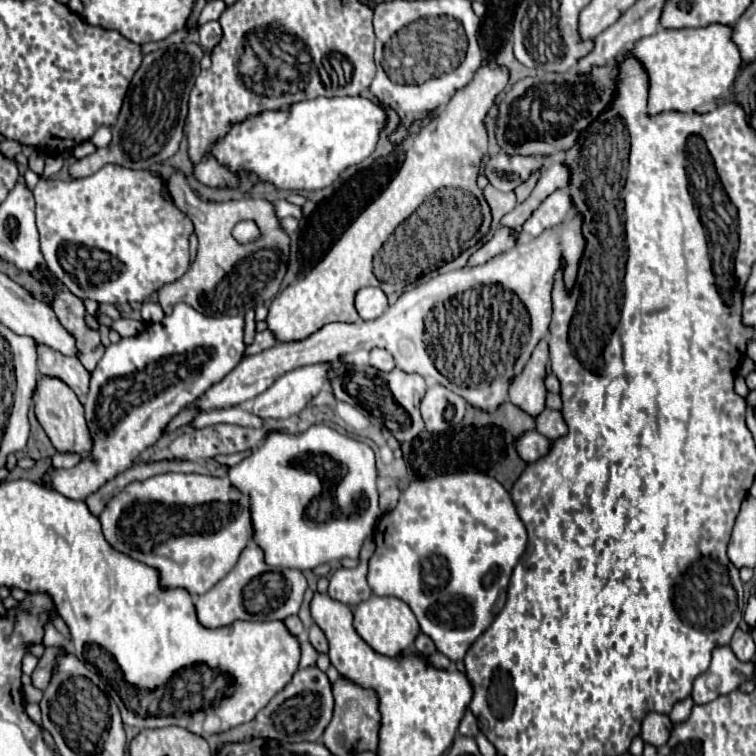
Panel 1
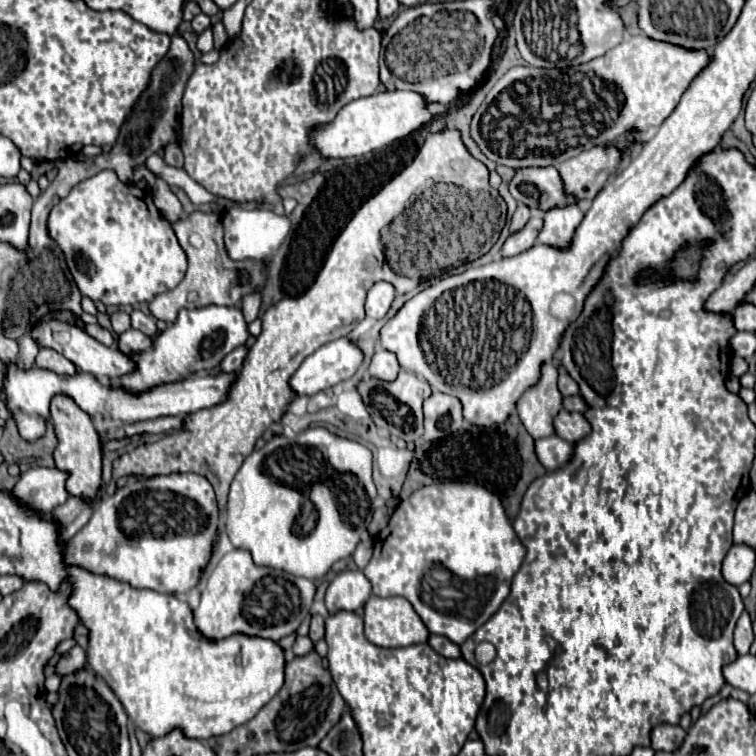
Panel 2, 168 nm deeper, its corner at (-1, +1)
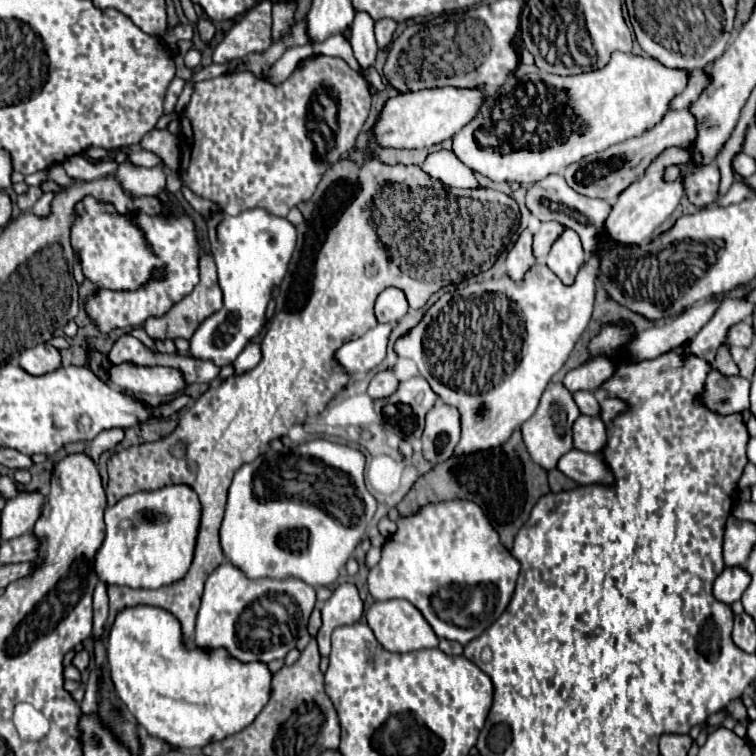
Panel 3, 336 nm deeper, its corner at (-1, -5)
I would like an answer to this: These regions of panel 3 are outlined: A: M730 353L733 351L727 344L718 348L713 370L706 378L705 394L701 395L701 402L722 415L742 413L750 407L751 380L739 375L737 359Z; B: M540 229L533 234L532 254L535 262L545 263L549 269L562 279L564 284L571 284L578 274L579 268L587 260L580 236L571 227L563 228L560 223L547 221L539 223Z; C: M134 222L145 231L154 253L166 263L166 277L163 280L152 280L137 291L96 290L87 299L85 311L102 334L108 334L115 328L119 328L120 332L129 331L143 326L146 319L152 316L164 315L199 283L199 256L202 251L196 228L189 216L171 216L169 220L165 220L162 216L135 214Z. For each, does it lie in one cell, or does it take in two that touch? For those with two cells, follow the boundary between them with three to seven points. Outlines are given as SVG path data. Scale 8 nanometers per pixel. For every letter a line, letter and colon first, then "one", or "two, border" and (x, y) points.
A: two, border (713, 368), (727, 376), (738, 375)
B: two, border (563, 228), (551, 244), (544, 262)
C: one

